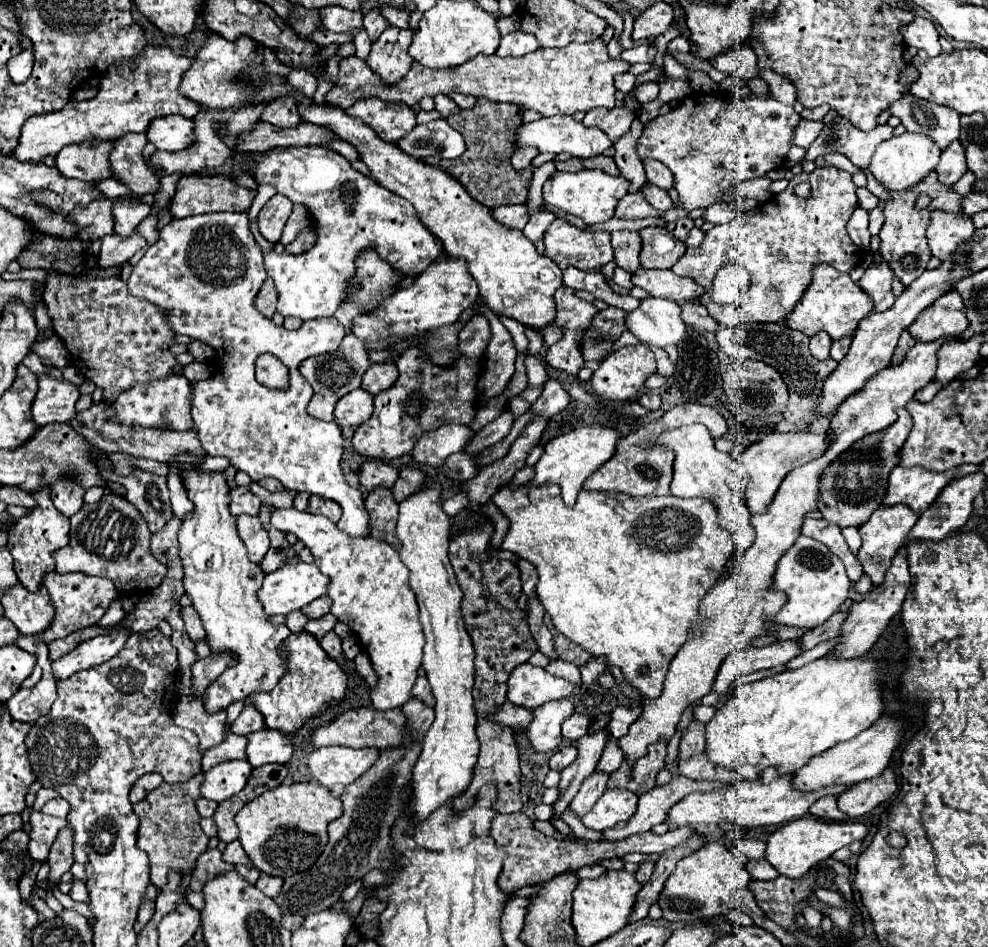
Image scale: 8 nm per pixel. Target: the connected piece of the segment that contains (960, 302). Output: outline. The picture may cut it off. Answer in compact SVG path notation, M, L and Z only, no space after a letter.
M952 289L926 307L908 327L908 331L918 341L934 341L946 335L960 335L968 327L970 321L966 317L964 299L956 289Z

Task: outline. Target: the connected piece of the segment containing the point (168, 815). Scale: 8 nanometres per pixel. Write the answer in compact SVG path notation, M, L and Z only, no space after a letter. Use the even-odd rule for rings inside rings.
M202 773L194 775L192 779L186 781L186 819L184 811L168 811L164 809L162 801L150 803L148 797L142 799L140 803L134 805L134 813L140 817L140 829L138 829L138 847L148 853L150 859L150 881L162 889L168 883L168 873L176 871L178 875L188 875L196 867L196 859L202 851L208 847L208 837L204 833L202 839L202 829L200 829L200 815L196 811L194 801L200 797L200 783L202 783Z

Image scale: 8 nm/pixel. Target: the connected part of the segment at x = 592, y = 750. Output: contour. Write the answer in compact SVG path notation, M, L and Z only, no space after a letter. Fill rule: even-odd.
M600 729L596 733L586 733L584 737L580 737L576 741L578 757L570 767L566 767L562 771L562 779L558 785L562 789L562 795L554 803L554 817L558 817L564 809L568 809L568 805L574 799L574 795L578 793L578 787L582 785L582 781L594 773L602 753L604 753L606 743L608 743L608 731L606 729Z

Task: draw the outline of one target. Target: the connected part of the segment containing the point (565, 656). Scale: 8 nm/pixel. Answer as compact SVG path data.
M544 615L544 623L550 629L550 633L554 635L554 651L558 653L558 657L562 661L570 661L570 663L574 663L578 667L582 667L582 665L586 665L590 661L590 655L586 655L586 651L582 651L582 647L578 647L576 643L566 639L560 631L556 631L556 627L554 627L554 623L552 623L552 619L548 615Z

